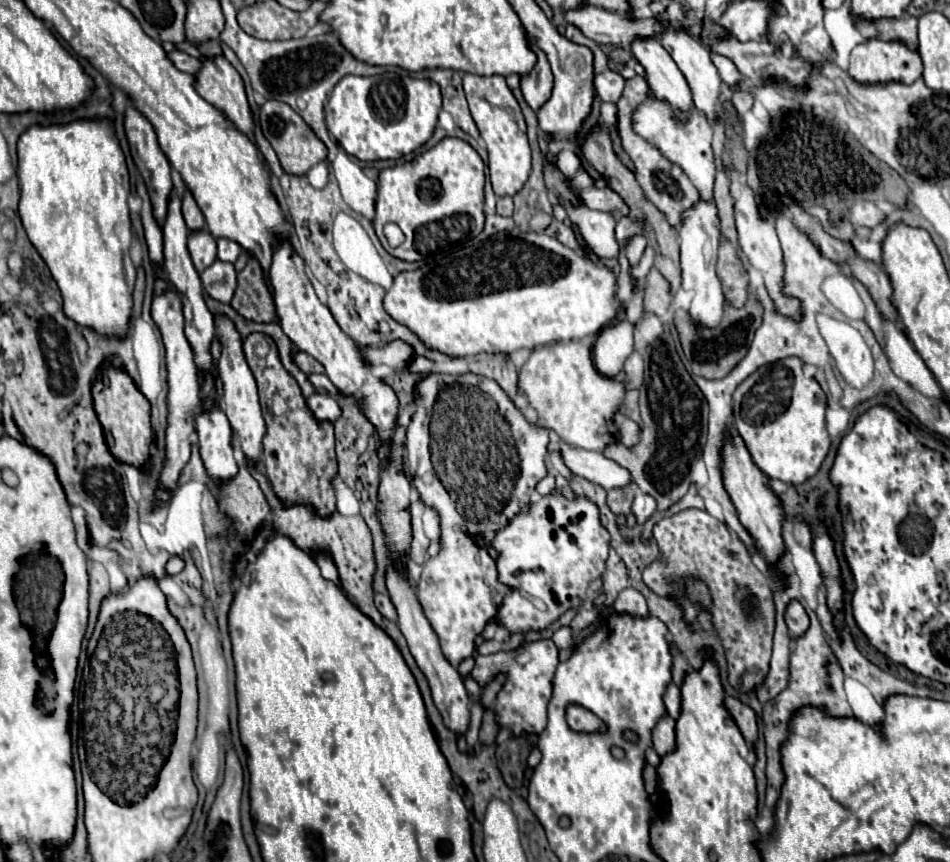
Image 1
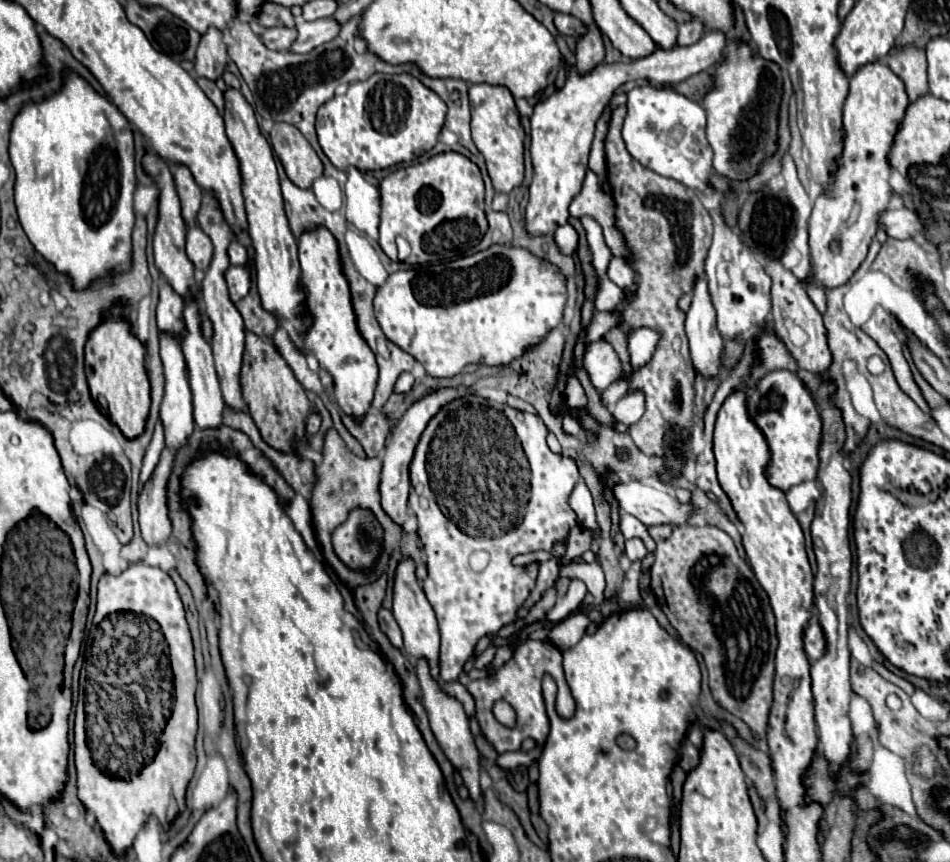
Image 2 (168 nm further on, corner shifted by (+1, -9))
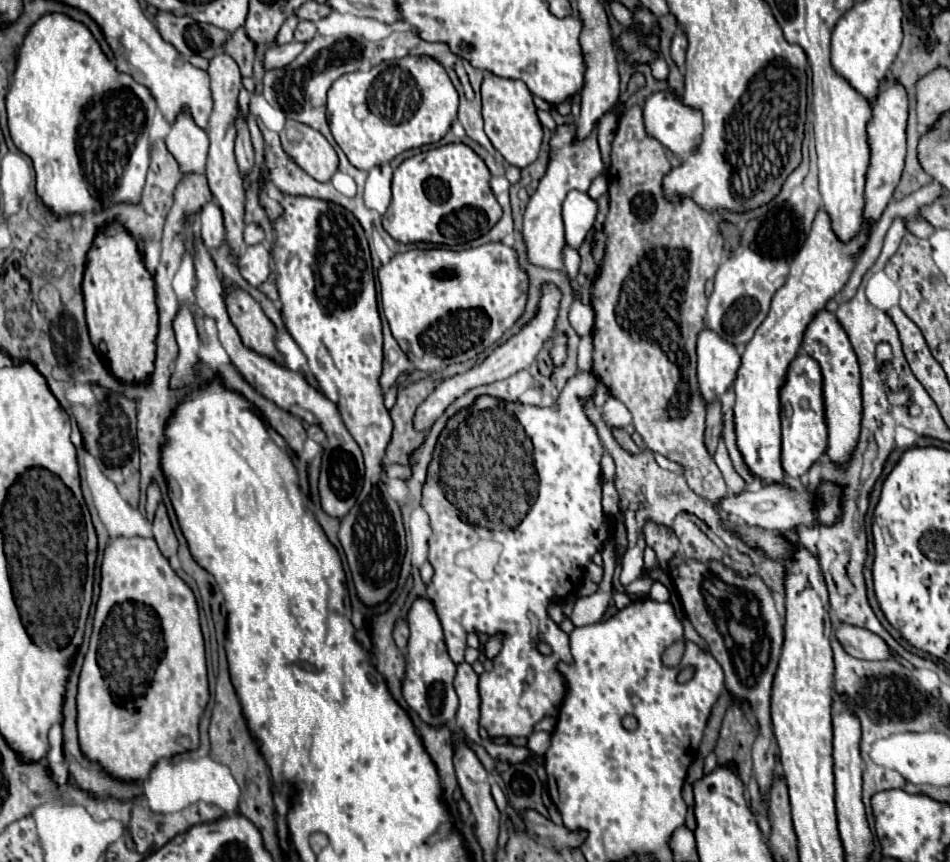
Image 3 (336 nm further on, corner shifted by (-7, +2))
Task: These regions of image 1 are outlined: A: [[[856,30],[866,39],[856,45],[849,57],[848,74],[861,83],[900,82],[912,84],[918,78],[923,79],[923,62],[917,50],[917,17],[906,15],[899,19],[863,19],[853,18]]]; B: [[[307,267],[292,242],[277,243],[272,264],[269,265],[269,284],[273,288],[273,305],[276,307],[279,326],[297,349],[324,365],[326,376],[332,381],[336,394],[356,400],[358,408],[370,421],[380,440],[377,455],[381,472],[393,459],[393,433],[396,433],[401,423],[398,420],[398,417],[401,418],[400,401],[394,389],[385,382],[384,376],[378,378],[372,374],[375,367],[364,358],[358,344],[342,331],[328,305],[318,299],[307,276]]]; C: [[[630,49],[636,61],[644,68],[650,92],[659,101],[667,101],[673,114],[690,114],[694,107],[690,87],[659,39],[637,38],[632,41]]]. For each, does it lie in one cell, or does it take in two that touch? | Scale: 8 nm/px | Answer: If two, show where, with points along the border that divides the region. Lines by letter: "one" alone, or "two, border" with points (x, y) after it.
A: two, border (866, 40), (871, 38), (897, 39), (916, 49)
B: one
C: one

